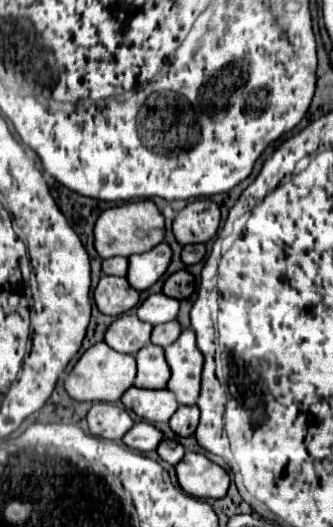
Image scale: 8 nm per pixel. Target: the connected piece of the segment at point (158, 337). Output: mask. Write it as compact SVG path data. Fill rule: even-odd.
M169 321L169 323L163 323L163 325L157 325L153 327L153 333L151 333L151 343L153 345L159 345L159 347L169 347L181 333L181 327L177 321Z

